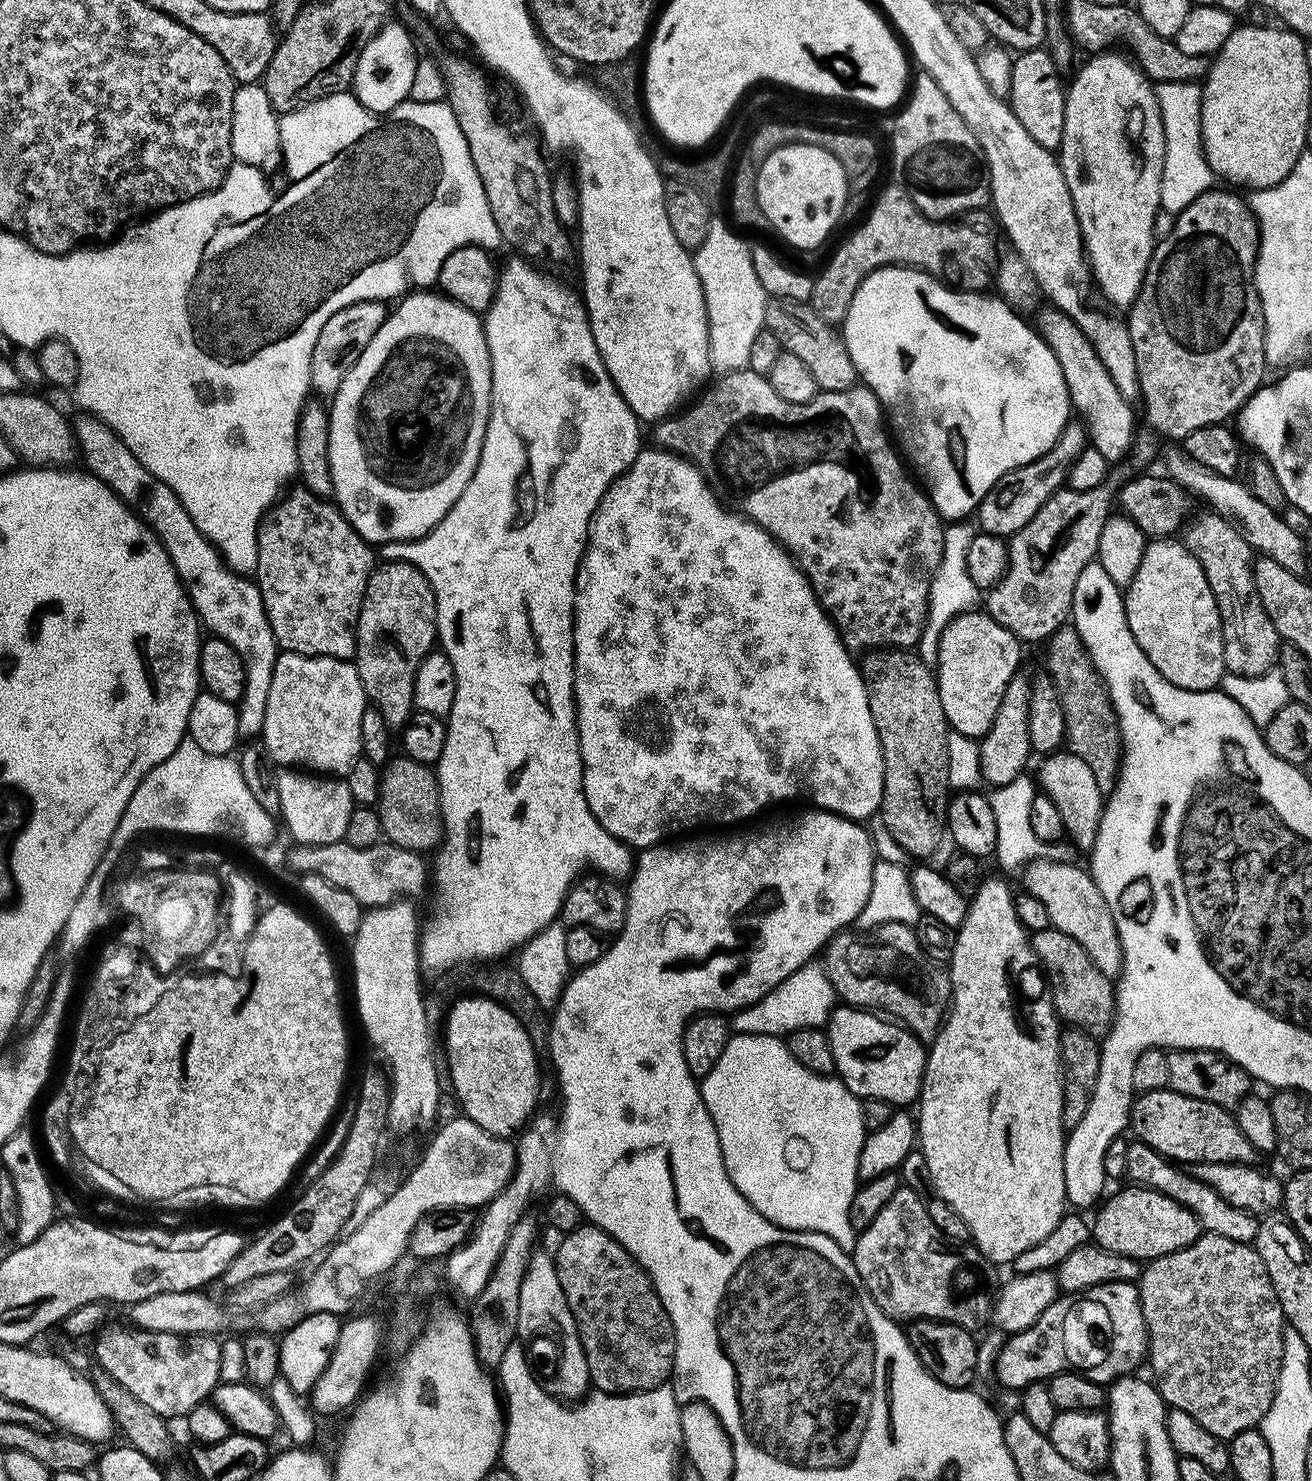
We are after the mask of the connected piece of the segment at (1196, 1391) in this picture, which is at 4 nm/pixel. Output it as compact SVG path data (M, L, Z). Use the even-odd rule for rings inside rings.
M1204 1232L1195 1242L1185 1248L1174 1250L1174 1254L1166 1254L1157 1260L1147 1261L1143 1265L1138 1281L1140 1301L1142 1302L1142 1318L1146 1322L1148 1331L1147 1363L1152 1363L1151 1379L1160 1392L1160 1397L1169 1408L1177 1408L1190 1414L1203 1428L1210 1430L1210 1434L1219 1440L1230 1441L1234 1434L1242 1434L1242 1430L1250 1430L1259 1426L1263 1416L1270 1408L1276 1394L1276 1382L1279 1378L1279 1368L1282 1366L1284 1356L1284 1332L1286 1321L1282 1314L1282 1306L1278 1302L1278 1294L1274 1294L1274 1286L1270 1282L1270 1274L1266 1274L1266 1262L1258 1254L1252 1244L1233 1242L1230 1238L1222 1238L1222 1234Z

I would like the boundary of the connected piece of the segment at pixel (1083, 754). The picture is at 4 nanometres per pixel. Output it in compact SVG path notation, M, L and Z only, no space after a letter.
M1066 622L1049 637L1046 647L1046 674L1051 678L1056 697L1062 705L1067 751L1074 753L1089 766L1100 792L1107 794L1111 792L1119 776L1122 745L1116 712L1109 700L1104 681L1097 674L1091 656L1070 622Z

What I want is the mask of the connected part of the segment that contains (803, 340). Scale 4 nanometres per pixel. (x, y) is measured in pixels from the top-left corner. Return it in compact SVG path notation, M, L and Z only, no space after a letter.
M781 300L769 303L764 311L764 323L767 331L778 334L781 349L802 358L802 362L814 374L817 389L821 392L834 390L850 390L857 387L858 373L850 358L850 350L846 350L844 337L836 332L831 323L822 319L807 303L795 300Z

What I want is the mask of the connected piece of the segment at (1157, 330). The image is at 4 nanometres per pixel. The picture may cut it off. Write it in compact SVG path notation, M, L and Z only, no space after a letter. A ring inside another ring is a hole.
M1216 186L1175 213L1173 220L1173 232L1152 251L1144 285L1127 311L1126 323L1138 362L1144 416L1172 442L1183 442L1202 426L1231 421L1265 383L1266 330L1255 282L1260 227L1249 201Z

